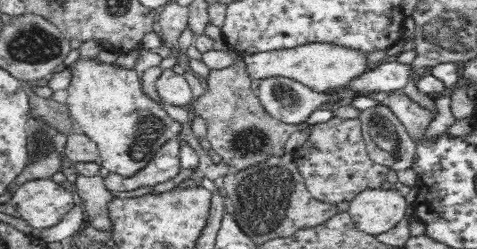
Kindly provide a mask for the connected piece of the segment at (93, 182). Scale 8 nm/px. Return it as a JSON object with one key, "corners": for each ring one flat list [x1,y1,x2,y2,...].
{"corners":[[71,163,66,165,66,168,69,169,69,177,75,183,81,202,85,203,84,210,89,218,87,224,99,230,111,231,113,217,111,217,109,204,118,197,111,190,106,190,103,177,99,175,86,177,75,172]]}

